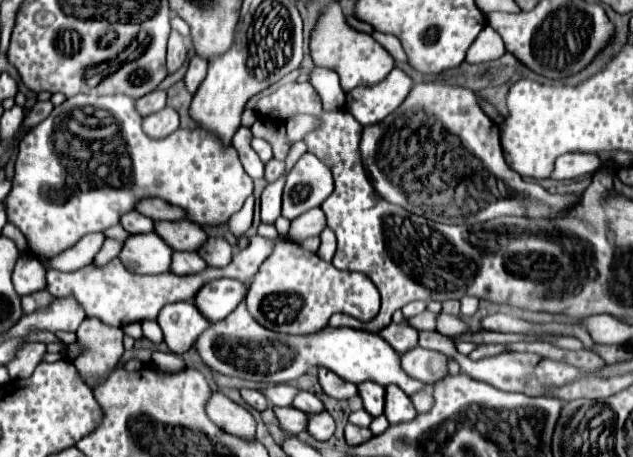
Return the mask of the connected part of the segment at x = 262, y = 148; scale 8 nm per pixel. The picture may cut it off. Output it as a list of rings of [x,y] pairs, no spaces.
[[[253,139],[253,149],[257,151],[257,155],[261,157],[261,161],[263,161],[263,163],[267,163],[267,161],[273,157],[269,143],[265,143],[263,139]]]

